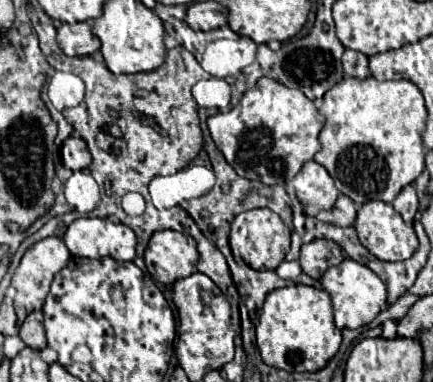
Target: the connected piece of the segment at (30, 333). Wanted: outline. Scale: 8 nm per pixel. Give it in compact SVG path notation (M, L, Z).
M31 312L31 314L25 318L25 322L21 324L19 336L21 336L21 340L23 340L29 348L43 350L43 348L47 346L45 328L43 328L43 314L41 314L41 312Z

